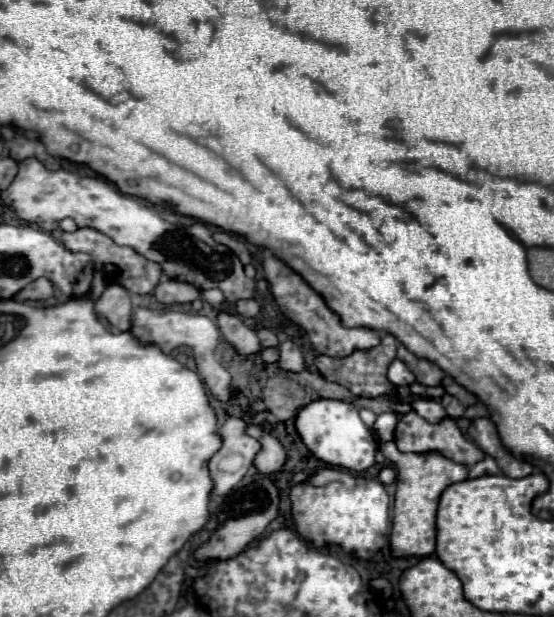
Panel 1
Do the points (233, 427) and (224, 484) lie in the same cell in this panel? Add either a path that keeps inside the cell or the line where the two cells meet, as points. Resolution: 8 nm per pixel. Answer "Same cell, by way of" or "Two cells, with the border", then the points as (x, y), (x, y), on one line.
Same cell, by way of (221, 455), (214, 466)

